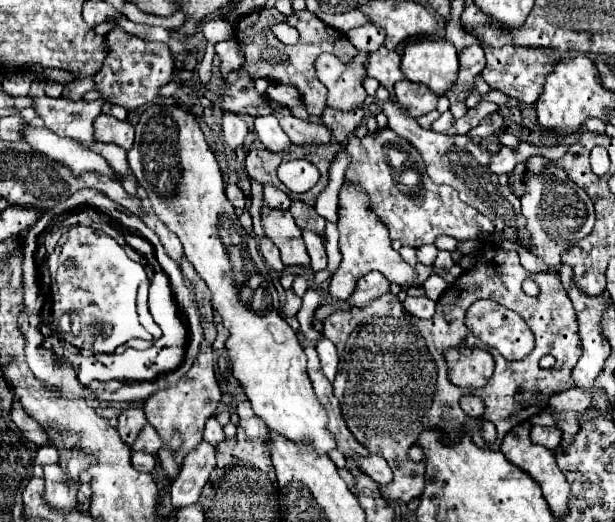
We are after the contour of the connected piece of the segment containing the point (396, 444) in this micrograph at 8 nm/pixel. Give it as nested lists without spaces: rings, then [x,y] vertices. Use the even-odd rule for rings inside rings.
[[[485,242],[477,252],[475,252],[475,256],[479,258],[477,260],[477,266],[475,268],[471,268],[471,270],[465,270],[443,294],[441,294],[441,298],[437,300],[437,312],[435,312],[435,316],[431,318],[431,320],[421,320],[421,318],[417,318],[417,316],[411,316],[409,312],[405,312],[405,308],[403,308],[403,304],[399,302],[399,298],[397,296],[393,296],[393,294],[383,294],[381,298],[377,298],[375,302],[371,302],[369,306],[365,306],[365,308],[351,308],[351,312],[337,312],[337,314],[333,314],[333,316],[327,316],[325,318],[325,322],[323,322],[323,336],[325,338],[329,338],[335,346],[337,346],[337,352],[339,352],[339,372],[337,372],[337,378],[335,378],[335,382],[333,382],[333,394],[337,396],[337,400],[339,400],[339,404],[341,404],[341,412],[343,412],[343,418],[345,418],[345,422],[347,422],[347,428],[353,432],[353,436],[369,450],[369,452],[377,452],[377,454],[381,454],[385,460],[387,460],[387,464],[391,466],[391,470],[393,470],[393,480],[389,482],[389,484],[385,484],[385,486],[381,486],[381,492],[383,492],[383,496],[385,496],[385,500],[387,502],[411,502],[411,500],[417,500],[421,494],[423,494],[423,486],[425,486],[425,462],[421,460],[421,462],[413,462],[411,458],[409,458],[409,448],[417,442],[417,438],[421,436],[421,432],[425,432],[425,430],[441,430],[441,434],[445,432],[443,428],[445,426],[449,426],[449,424],[457,424],[457,422],[461,422],[461,424],[465,424],[467,428],[465,428],[465,436],[471,436],[473,438],[473,442],[477,444],[477,446],[481,446],[481,448],[489,448],[489,450],[499,450],[501,448],[501,442],[503,442],[503,438],[505,438],[505,434],[515,426],[515,424],[521,424],[521,422],[525,422],[525,420],[529,420],[531,418],[531,414],[535,416],[535,414],[539,414],[543,408],[547,408],[547,402],[549,402],[549,396],[553,396],[553,394],[557,394],[557,392],[563,392],[563,390],[567,390],[567,388],[573,388],[573,380],[571,380],[571,370],[575,368],[575,364],[577,364],[577,360],[579,360],[579,356],[581,356],[581,342],[579,342],[579,334],[577,334],[577,316],[575,316],[575,310],[573,310],[573,306],[571,306],[571,300],[569,300],[569,296],[567,296],[567,292],[563,290],[563,286],[561,286],[561,280],[559,280],[559,274],[555,274],[555,272],[539,272],[539,274],[531,274],[531,272],[527,272],[523,266],[521,266],[521,262],[519,262],[519,254],[515,252],[515,250],[511,250],[511,252],[507,252],[507,250],[503,250],[499,244],[495,244],[495,242]],[[527,278],[533,278],[537,284],[539,284],[539,296],[537,298],[531,298],[531,296],[527,296],[525,292],[523,292],[523,282],[527,280]],[[481,298],[489,298],[489,300],[495,300],[495,302],[499,302],[499,304],[503,304],[505,308],[511,308],[511,310],[515,310],[525,322],[531,322],[531,330],[533,330],[533,334],[535,334],[535,348],[533,348],[533,352],[529,354],[529,356],[525,356],[523,360],[513,360],[513,362],[509,362],[509,360],[505,360],[503,356],[499,356],[499,352],[497,350],[493,350],[493,348],[489,348],[489,346],[485,346],[479,338],[475,338],[469,330],[467,330],[467,336],[465,336],[465,312],[469,310],[469,306],[475,302],[475,300],[481,300]],[[355,332],[355,344],[351,344],[349,342],[349,338],[351,338],[351,334]],[[469,338],[469,348],[483,348],[483,350],[487,350],[493,358],[495,358],[495,374],[491,376],[491,380],[487,382],[487,386],[485,388],[475,388],[475,390],[463,390],[463,388],[459,388],[459,386],[455,386],[449,378],[447,378],[447,360],[445,360],[445,352],[449,350],[449,348],[455,348],[455,346],[459,346],[459,344],[465,344],[465,340]],[[545,354],[553,354],[555,356],[555,366],[553,368],[549,368],[549,370],[543,370],[541,366],[539,366],[539,360],[545,356]],[[467,394],[473,394],[473,396],[485,396],[483,400],[485,400],[485,420],[491,420],[495,426],[497,426],[497,440],[493,442],[493,444],[487,444],[483,438],[481,438],[481,428],[479,428],[479,424],[481,424],[481,420],[471,420],[463,410],[461,410],[461,406],[459,406],[459,398],[461,396],[467,396]]]

